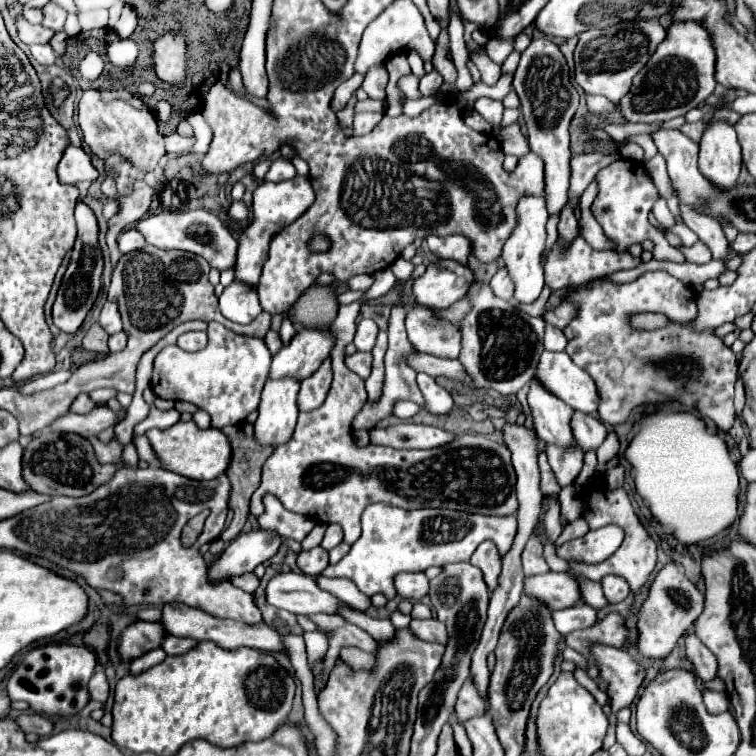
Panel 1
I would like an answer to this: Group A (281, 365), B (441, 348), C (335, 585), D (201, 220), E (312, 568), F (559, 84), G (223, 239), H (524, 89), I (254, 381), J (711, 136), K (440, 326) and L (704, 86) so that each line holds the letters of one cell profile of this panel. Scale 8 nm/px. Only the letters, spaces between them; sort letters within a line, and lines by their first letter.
A
B K
C
D G
E
F H
I
J
L

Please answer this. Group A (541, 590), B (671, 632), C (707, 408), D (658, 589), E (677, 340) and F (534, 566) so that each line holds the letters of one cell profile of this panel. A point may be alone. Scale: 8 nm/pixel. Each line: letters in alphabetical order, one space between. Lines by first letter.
A
B D
C E
F

